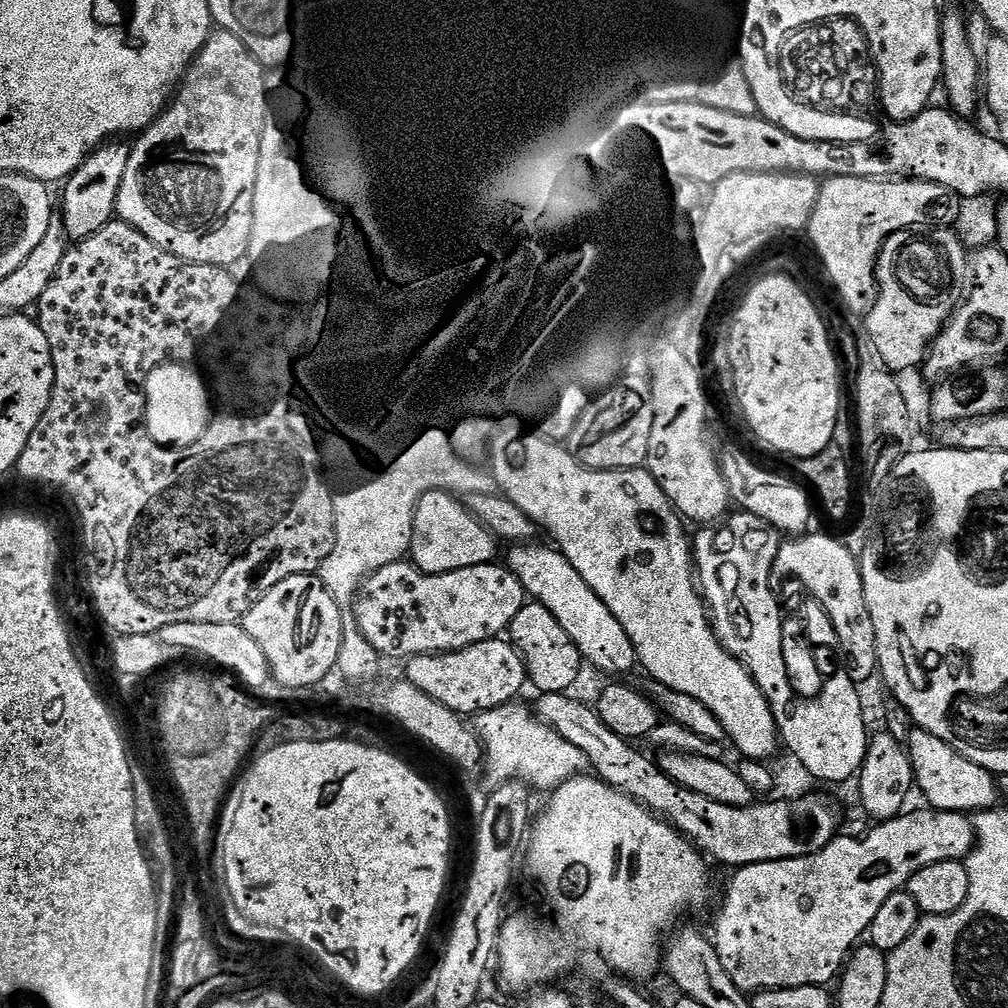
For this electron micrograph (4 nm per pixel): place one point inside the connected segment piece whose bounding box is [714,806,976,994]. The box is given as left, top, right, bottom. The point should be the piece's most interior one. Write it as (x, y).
(792, 923)

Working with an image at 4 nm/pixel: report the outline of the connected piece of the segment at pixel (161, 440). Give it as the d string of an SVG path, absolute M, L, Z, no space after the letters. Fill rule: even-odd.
M159 364L144 382L142 393L142 413L148 423L146 432L151 443L185 448L198 442L214 415L213 405L208 405L208 392L210 396L205 377L195 367L187 364Z

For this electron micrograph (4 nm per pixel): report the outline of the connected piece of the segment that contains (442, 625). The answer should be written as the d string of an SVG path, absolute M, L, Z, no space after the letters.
M407 559L394 560L369 576L356 595L358 630L366 634L366 642L378 650L381 657L438 656L441 652L457 652L466 646L503 637L511 629L518 610L526 603L522 582L503 563L493 562L470 566L446 574L426 576L421 568Z

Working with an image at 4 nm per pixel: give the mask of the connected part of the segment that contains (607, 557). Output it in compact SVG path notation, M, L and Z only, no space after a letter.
M515 423L508 424L505 428L497 427L492 437L490 475L495 487L506 499L514 502L514 506L518 506L520 512L525 512L541 529L546 528L552 534L553 538L556 539L554 544L558 551L568 559L570 566L574 566L574 570L578 570L578 574L582 574L582 578L586 578L586 586L590 586L590 590L594 590L594 594L598 594L598 598L602 598L602 602L606 602L606 606L610 606L610 614L614 614L614 618L618 618L618 622L622 622L622 630L626 630L626 634L636 651L639 667L641 669L644 667L652 675L651 679L655 683L664 684L670 690L678 690L682 694L690 694L690 698L698 698L698 702L702 702L702 706L706 706L706 710L710 710L710 714L714 714L722 722L727 739L729 741L732 739L732 744L741 752L739 754L741 757L761 762L771 761L771 756L775 754L776 747L778 749L781 747L782 741L780 731L776 729L776 719L770 710L770 702L762 694L762 690L754 682L752 675L742 666L742 662L735 660L720 644L713 621L706 611L706 605L698 591L697 581L694 579L694 552L690 547L690 536L684 533L683 526L685 527L685 525L682 523L682 517L672 507L672 501L662 490L662 486L658 486L656 479L643 467L617 468L615 470L586 468L572 457L572 453L563 443L549 440L548 437L541 436L536 430L527 432L524 429L527 427L523 423Z

